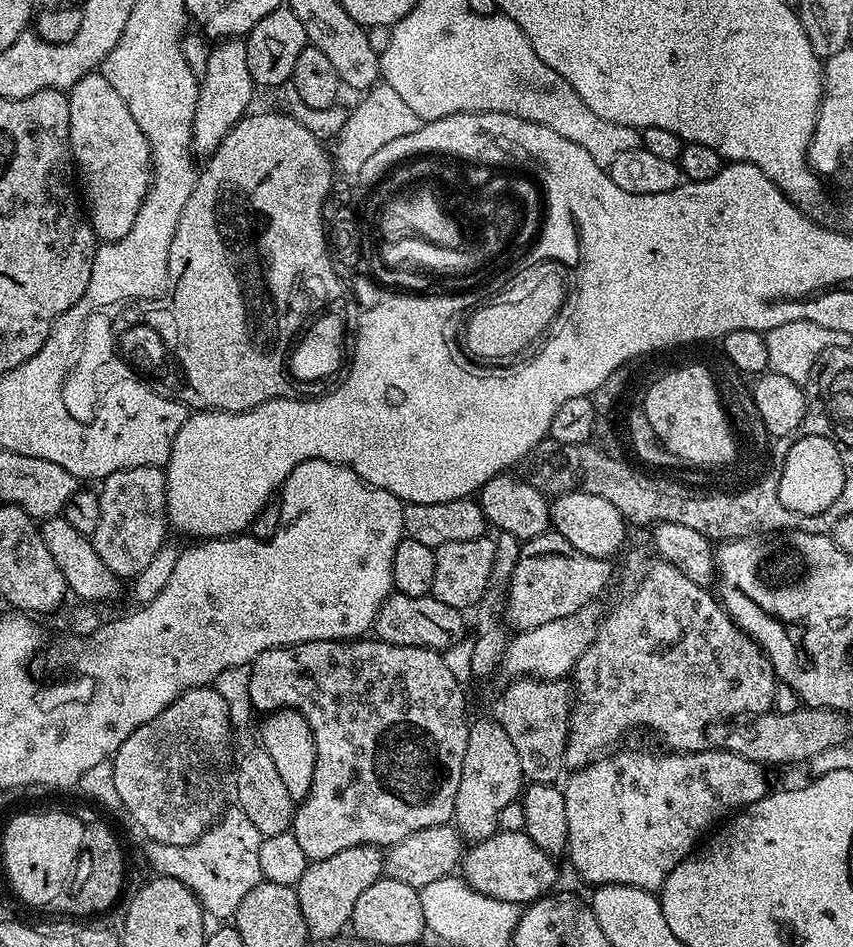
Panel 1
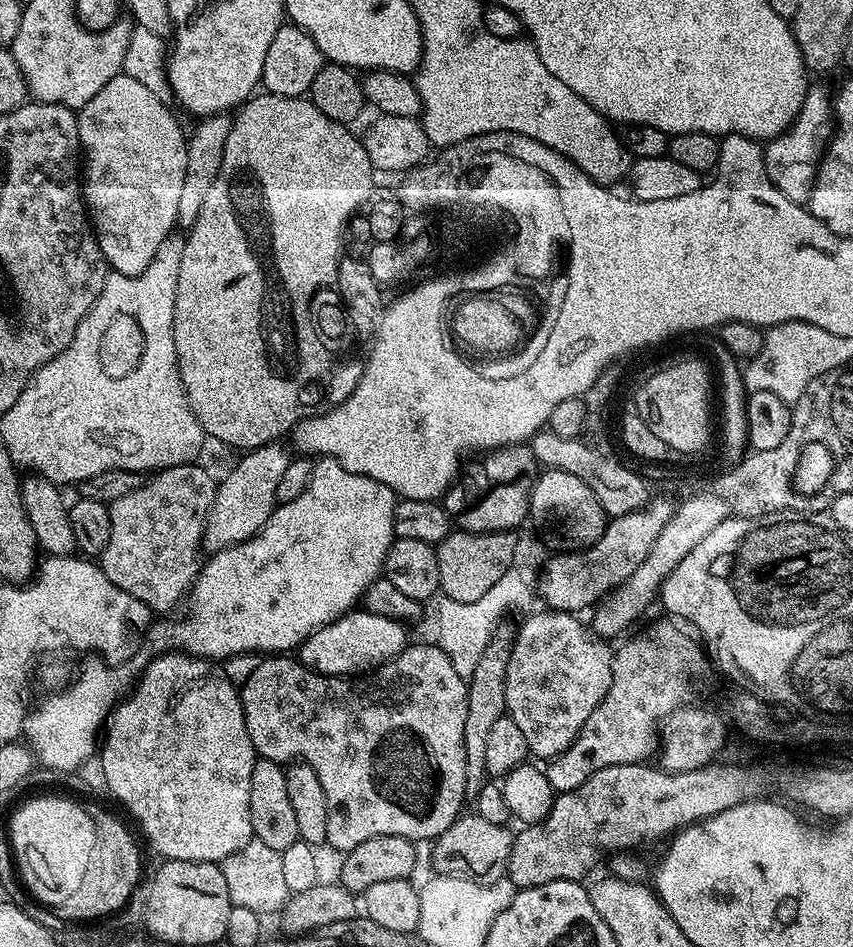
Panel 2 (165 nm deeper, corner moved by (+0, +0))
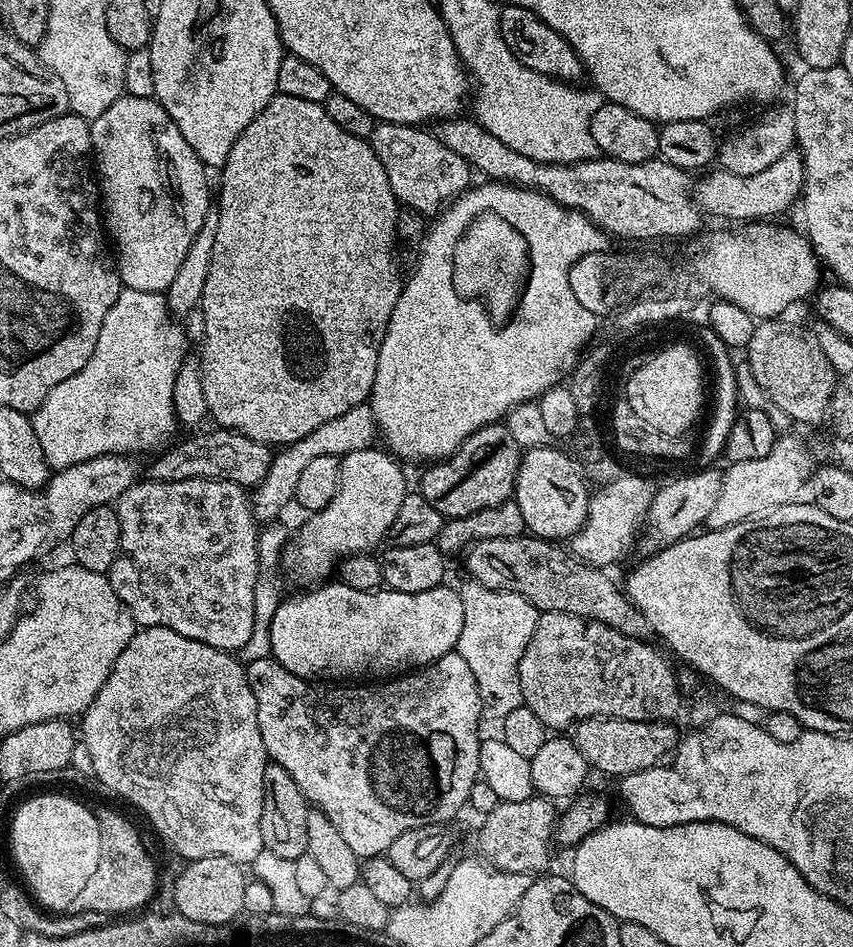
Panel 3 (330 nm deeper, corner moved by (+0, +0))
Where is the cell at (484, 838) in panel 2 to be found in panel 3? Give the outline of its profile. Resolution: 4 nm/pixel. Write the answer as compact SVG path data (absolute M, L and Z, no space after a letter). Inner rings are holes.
M533 794L526 798L526 802L501 802L494 810L490 810L488 816L483 817L480 828L480 852L487 863L492 867L509 872L510 874L540 874L545 871L548 859L552 856L554 849L554 837L556 835L556 822L558 819L558 808L553 801L545 800L539 794Z

